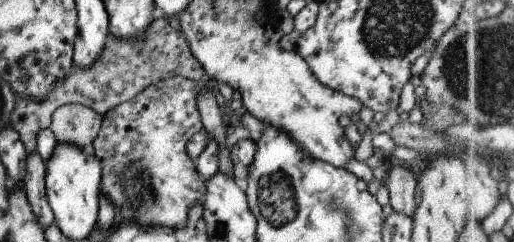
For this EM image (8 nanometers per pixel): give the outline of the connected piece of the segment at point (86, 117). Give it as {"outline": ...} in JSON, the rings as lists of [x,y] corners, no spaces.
{"outline":[[[74,103],[60,106],[51,116],[50,130],[60,144],[72,144],[78,148],[91,149],[98,136],[102,116],[92,108]]]}

